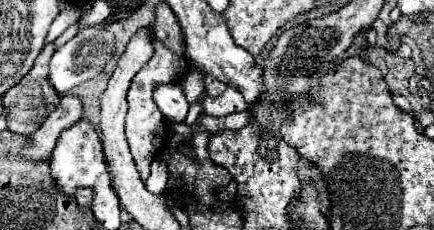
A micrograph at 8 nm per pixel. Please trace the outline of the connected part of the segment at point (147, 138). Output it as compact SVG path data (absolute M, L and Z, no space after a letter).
M153 40L153 58L135 74L131 88L127 92L127 102L129 102L129 112L127 112L127 126L125 126L125 134L129 140L129 148L131 148L131 156L137 164L137 170L141 174L141 180L145 182L149 178L149 164L153 160L153 156L157 152L161 152L159 148L167 146L167 122L165 116L161 116L161 110L157 108L157 104L153 102L153 90L159 84L173 84L173 82L181 82L181 78L189 72L189 64L185 58L175 58L175 52L171 52L169 48L165 48L165 44L161 44L159 40Z

